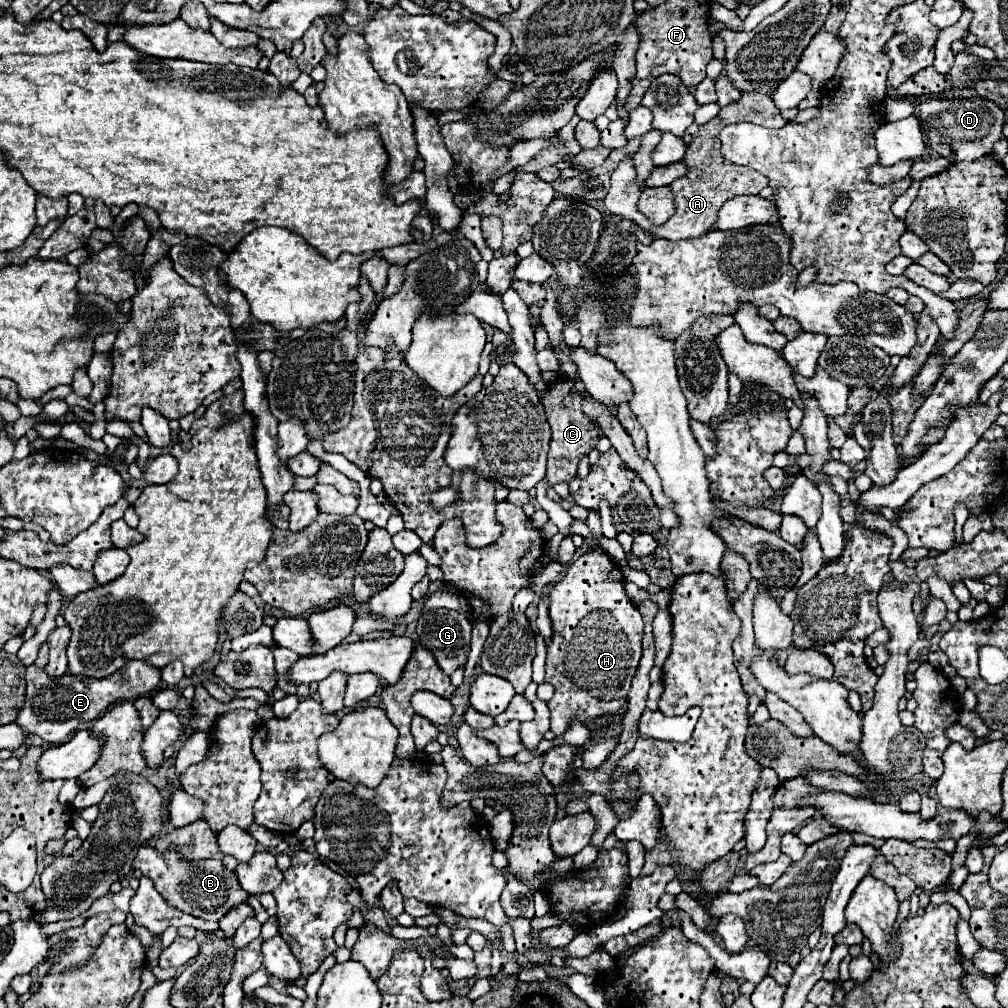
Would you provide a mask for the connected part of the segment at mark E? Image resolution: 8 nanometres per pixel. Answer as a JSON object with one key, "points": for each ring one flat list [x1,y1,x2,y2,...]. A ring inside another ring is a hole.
{"points":[[126,661,124,669,104,677,104,679,88,679,84,675,72,675,70,671,58,677,58,683,52,683,56,677,50,677,46,669,38,669,30,665,26,669,26,699,24,707,18,713,16,725,20,725,26,733,42,737,46,743,64,743,76,731,88,727,94,719,100,717,110,705,116,701,130,701,162,685,160,677,162,669,148,665,146,661]]}

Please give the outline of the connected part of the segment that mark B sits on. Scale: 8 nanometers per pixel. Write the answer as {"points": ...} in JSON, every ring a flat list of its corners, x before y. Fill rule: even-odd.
{"points":[[142,845,132,861,132,867,142,871,142,875,146,875,154,881,158,893,168,901,170,907,180,909,180,911,190,913,200,919,220,921,220,917,226,913,226,909,232,909,234,905,244,903,248,897,248,893,238,885,234,871,228,871,222,865,222,861,216,861,216,859,184,863,180,859,180,853,176,853,176,851,156,853,154,847]]}

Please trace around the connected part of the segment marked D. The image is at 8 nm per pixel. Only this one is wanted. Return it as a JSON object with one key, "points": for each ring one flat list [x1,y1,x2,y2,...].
{"points":[[974,97,974,99,928,99,920,105,920,123,926,133,928,145,950,163,958,161,976,161,984,155,992,153,994,143,998,143,1002,135,1002,127,1006,123,1004,109,998,105]]}

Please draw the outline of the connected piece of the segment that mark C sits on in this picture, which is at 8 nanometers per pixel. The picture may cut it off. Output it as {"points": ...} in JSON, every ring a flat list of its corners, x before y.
{"points":[[562,373,552,385,548,385,548,389,542,395,542,405,546,409,546,419,552,427,552,441,550,441,550,451,548,451,548,471,546,471,546,479,548,479,550,485,572,481,574,475,576,475,578,463,592,449,596,449,600,437,604,435,602,427,596,423,596,419,588,417,582,411,582,403,584,403,586,397,576,389,574,383,576,383,574,379,566,377]]}

